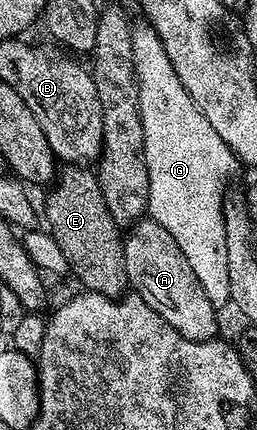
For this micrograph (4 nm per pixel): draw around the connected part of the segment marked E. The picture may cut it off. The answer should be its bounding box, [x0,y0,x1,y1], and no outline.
[44,164,130,299]

